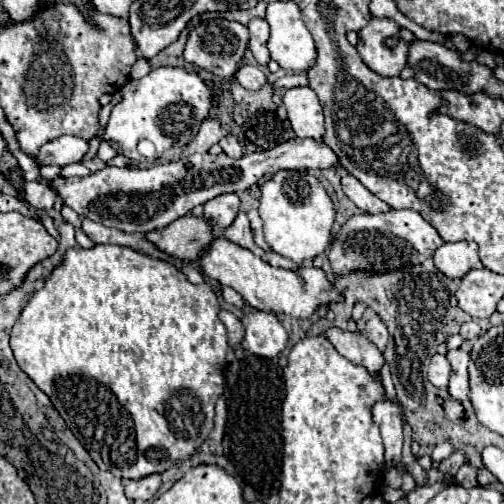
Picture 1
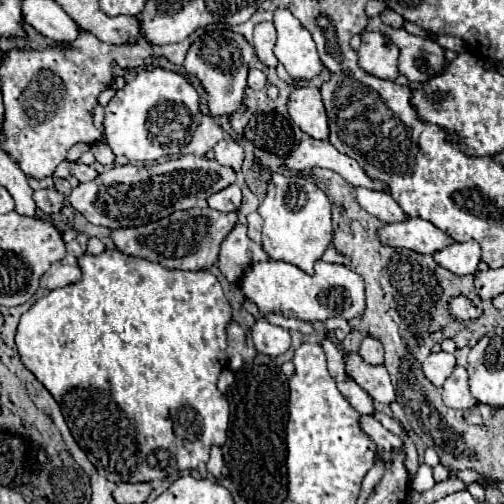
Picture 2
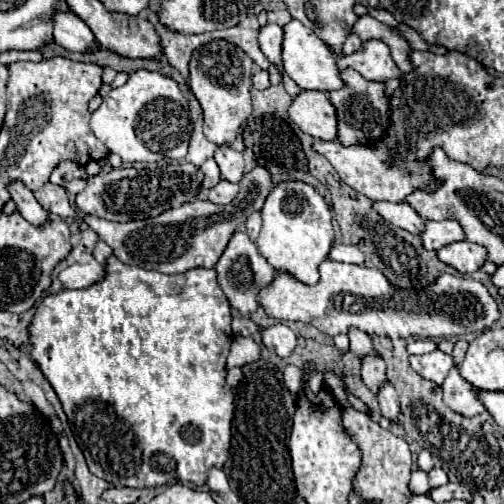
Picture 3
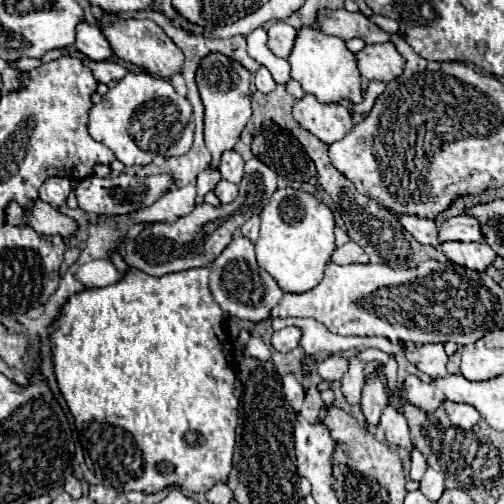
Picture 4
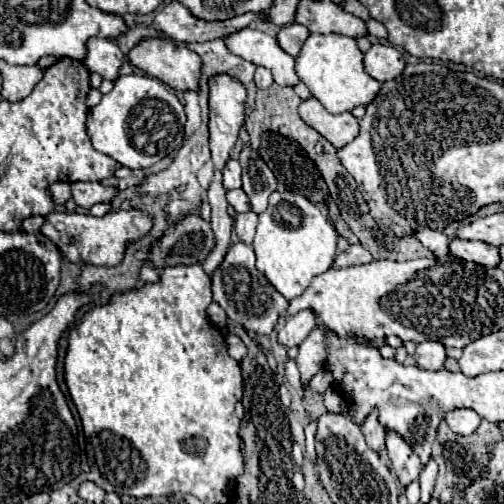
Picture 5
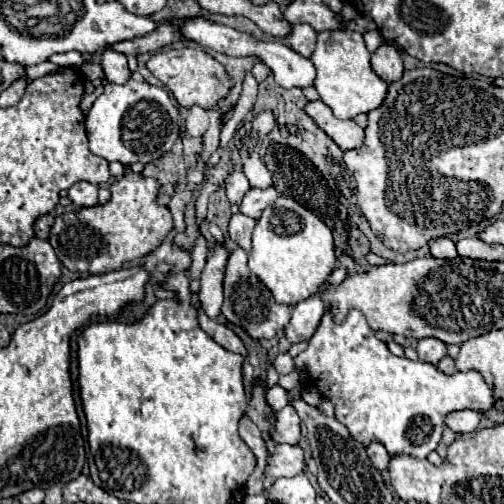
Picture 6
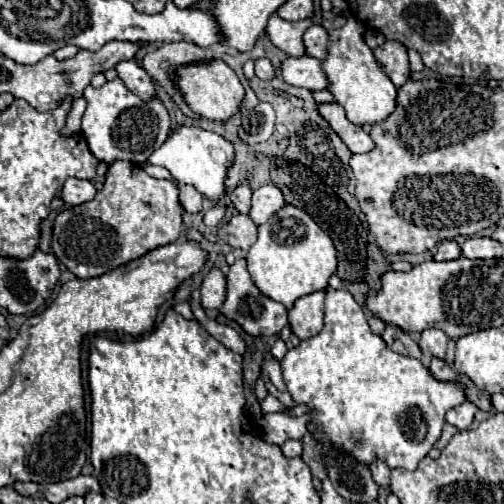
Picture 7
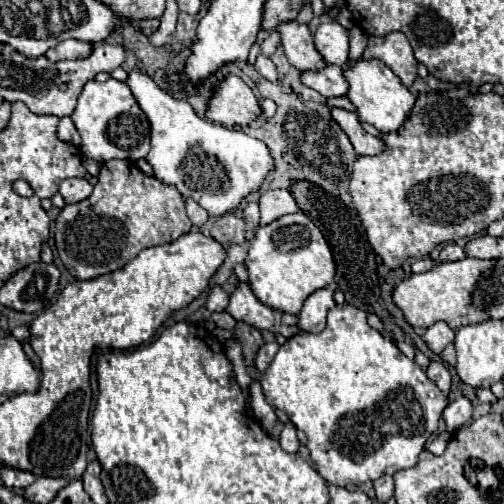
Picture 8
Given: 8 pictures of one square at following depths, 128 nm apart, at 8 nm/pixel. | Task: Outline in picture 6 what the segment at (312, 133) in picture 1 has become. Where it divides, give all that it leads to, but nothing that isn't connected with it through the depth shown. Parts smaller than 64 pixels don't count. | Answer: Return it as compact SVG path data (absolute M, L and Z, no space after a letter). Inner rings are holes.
M308 102L306 108L308 116L312 116L316 120L316 124L346 152L346 150L354 150L360 148L364 142L364 130L354 122L354 120L340 120L332 114L332 110L322 102Z

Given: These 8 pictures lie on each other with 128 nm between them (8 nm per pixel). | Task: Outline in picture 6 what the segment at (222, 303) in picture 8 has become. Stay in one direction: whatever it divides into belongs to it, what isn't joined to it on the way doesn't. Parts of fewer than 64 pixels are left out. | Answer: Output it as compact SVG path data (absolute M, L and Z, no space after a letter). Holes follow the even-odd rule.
M216 244L214 254L206 260L204 272L202 272L202 286L200 286L200 302L202 310L210 316L216 318L220 314L222 306L222 280L224 280L224 268L228 260L228 246Z

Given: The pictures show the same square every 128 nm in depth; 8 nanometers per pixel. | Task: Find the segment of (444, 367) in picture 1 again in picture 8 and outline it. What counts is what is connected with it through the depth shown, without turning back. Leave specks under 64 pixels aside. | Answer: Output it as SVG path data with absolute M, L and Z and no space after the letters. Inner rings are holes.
M436 322L436 324L432 324L426 330L426 334L422 336L422 340L428 344L428 348L434 354L440 354L446 344L454 342L454 330L446 322Z

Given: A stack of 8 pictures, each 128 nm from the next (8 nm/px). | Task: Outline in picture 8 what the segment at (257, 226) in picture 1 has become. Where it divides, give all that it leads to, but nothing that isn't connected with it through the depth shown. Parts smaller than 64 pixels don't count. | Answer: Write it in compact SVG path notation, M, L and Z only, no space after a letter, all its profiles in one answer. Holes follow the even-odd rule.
M226 214L214 222L210 236L224 244L244 244L244 220L236 218L234 214Z

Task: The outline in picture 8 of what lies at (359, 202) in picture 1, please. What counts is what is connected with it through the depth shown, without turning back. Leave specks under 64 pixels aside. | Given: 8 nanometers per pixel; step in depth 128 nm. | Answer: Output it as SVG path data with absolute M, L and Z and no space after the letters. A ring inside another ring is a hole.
M454 242L446 244L442 250L440 250L440 262L452 262L452 260L462 260L466 258L466 250Z

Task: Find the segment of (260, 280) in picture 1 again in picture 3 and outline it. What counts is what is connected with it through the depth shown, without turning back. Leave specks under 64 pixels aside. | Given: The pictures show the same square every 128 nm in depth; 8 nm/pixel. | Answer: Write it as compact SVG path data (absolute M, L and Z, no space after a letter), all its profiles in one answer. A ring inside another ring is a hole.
M324 260L320 264L320 282L316 286L300 284L296 278L288 276L286 272L276 272L274 282L260 292L260 304L268 316L280 322L294 322L302 320L316 326L320 332L328 336L346 334L350 328L358 328L370 336L388 336L388 338L450 338L450 336L464 336L472 332L484 332L500 318L500 308L496 300L490 296L488 288L474 278L468 276L454 276L454 274L438 274L436 280L420 290L414 288L398 288L378 270L358 264L344 264L334 260Z

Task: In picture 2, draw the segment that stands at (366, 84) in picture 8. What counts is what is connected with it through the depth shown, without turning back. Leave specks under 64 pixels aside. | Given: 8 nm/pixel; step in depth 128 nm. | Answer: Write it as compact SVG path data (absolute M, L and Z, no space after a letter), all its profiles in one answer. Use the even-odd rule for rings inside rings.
M278 8L274 12L274 26L278 30L278 42L274 54L278 62L294 80L312 80L324 66L320 62L312 34L294 18L288 10Z

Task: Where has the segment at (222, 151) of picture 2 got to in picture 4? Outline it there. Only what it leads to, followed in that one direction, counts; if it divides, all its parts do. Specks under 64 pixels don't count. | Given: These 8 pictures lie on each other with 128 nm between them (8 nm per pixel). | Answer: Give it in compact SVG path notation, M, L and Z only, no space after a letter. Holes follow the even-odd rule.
M234 150L224 152L222 164L220 164L220 174L222 174L224 180L228 180L232 184L240 184L242 168L244 168L244 160L242 160L242 156L238 152L234 152Z

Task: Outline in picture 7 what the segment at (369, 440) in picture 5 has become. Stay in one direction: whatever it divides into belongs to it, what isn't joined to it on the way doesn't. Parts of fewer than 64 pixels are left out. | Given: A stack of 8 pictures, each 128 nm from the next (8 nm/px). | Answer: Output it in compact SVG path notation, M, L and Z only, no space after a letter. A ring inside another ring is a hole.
M374 460L370 466L372 478L380 488L388 488L390 486L390 468L382 462L382 460Z

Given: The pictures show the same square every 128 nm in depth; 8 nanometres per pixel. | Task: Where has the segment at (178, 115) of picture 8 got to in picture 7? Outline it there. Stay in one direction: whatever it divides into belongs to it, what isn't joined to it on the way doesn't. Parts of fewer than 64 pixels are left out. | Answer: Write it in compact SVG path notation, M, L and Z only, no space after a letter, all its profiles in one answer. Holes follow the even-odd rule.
M124 60L116 66L118 78L122 78L122 82L126 84L128 90L132 90L136 96L140 96L144 102L150 102L156 96L154 90L154 82L152 78L146 74L146 70L142 66L138 66L134 60ZM178 124L166 142L150 154L148 162L164 166L176 182L190 184L208 200L220 202L226 196L226 172L234 162L234 144L216 132L192 124Z

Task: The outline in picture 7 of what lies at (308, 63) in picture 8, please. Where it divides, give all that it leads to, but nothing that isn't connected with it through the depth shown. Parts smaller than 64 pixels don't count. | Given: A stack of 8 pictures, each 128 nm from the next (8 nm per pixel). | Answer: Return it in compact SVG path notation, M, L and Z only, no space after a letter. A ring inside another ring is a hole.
M272 14L270 20L268 20L268 26L266 26L266 32L270 36L270 42L274 46L278 46L286 56L298 58L298 56L306 54L302 36L304 36L304 32L312 24L314 24L314 18L306 18L306 20L298 20L298 22L288 22L288 20L282 20L280 16Z

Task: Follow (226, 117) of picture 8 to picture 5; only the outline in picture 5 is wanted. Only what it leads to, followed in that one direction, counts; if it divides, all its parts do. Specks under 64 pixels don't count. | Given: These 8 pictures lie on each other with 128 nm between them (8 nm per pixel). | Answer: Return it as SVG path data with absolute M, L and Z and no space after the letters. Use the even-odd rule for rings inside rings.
M150 38L140 42L132 52L130 52L130 60L132 66L140 68L142 72L146 72L152 78L158 78L160 82L168 84L170 88L174 88L176 92L198 92L200 90L200 70L202 70L202 58L188 50L184 44L176 46L172 40L164 40L164 38Z

